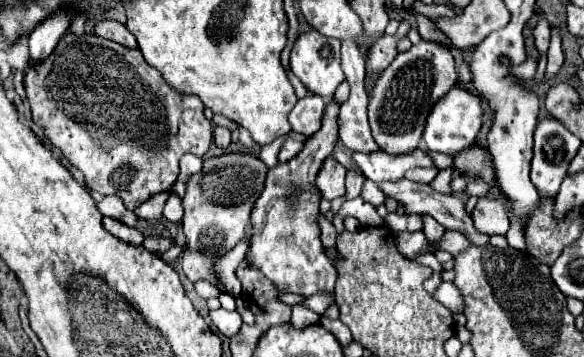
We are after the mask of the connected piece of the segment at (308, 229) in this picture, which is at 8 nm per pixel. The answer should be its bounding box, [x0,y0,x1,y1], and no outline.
[244,102,340,296]

